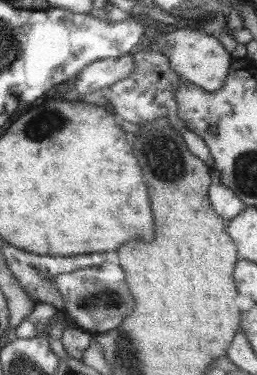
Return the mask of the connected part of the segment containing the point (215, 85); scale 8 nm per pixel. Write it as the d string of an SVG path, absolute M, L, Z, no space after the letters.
M188 26L156 37L156 46L160 53L168 57L170 66L183 81L194 83L210 93L221 90L225 86L232 57L220 38L214 38L202 30Z

